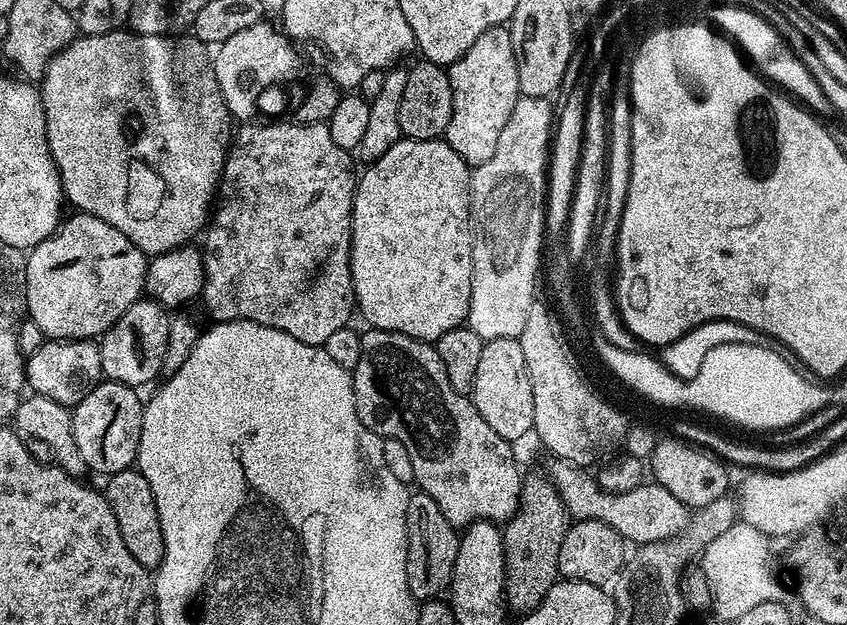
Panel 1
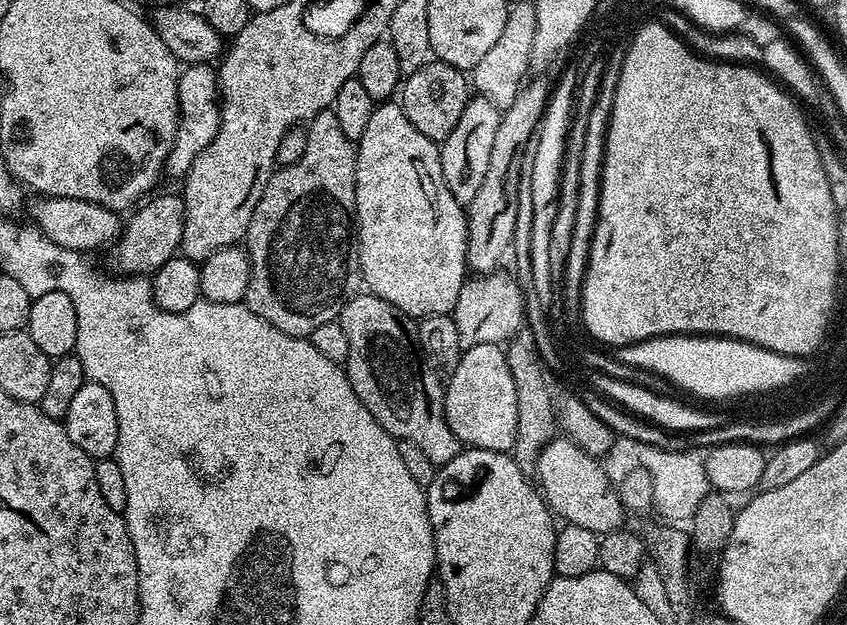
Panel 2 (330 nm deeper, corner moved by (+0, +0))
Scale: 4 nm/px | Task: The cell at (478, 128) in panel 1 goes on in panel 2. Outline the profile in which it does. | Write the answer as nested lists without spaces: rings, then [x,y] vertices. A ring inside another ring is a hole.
[[[477,95],[469,99],[466,110],[462,110],[462,118],[458,118],[458,126],[454,126],[454,130],[450,130],[450,134],[439,145],[442,178],[446,178],[446,186],[450,186],[450,194],[454,194],[459,204],[467,206],[478,191],[478,186],[482,186],[501,115],[501,109],[495,108],[486,97]]]

